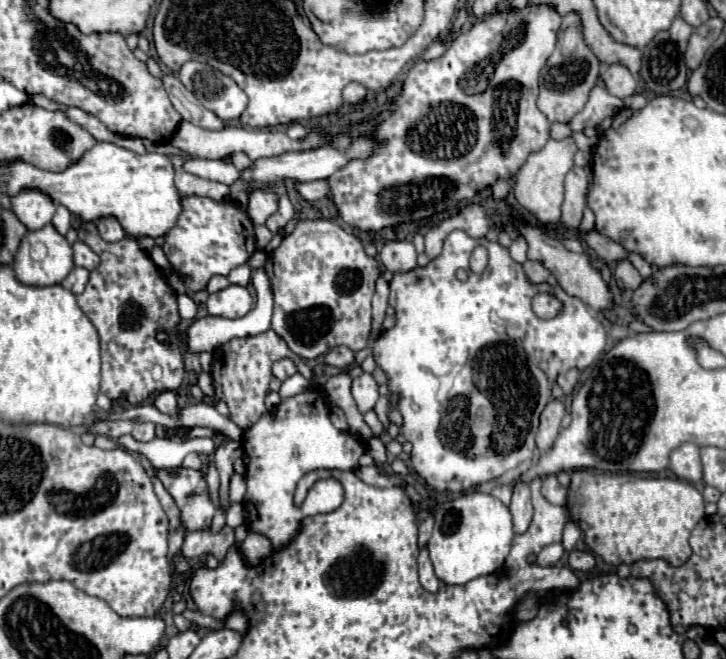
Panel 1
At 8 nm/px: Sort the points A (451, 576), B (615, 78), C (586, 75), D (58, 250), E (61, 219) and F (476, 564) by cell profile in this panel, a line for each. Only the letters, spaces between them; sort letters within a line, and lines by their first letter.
A F
B
C
D
E

